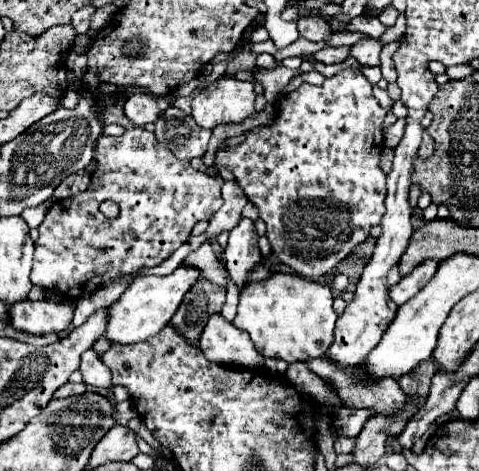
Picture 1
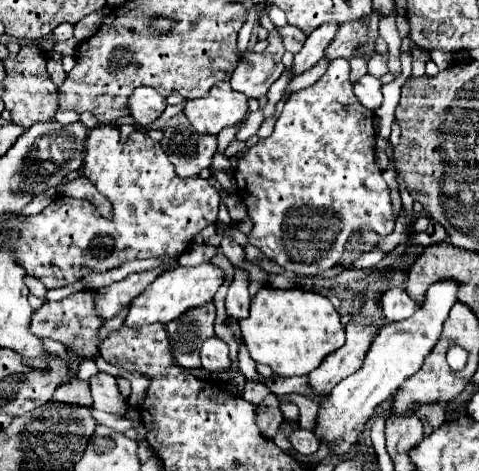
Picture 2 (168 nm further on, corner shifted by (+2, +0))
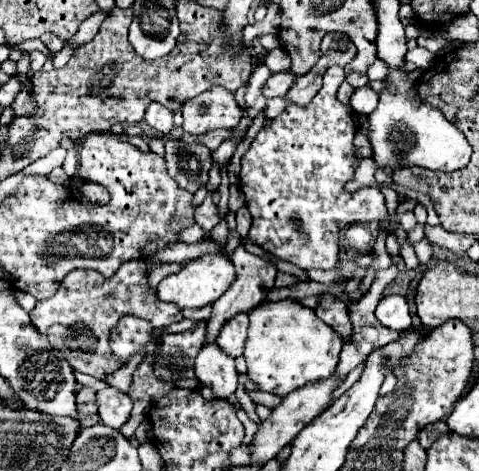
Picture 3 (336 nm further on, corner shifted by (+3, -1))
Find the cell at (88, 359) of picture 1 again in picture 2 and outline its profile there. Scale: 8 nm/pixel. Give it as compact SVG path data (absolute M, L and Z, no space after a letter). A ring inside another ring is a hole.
M98 373L94 377L90 377L90 387L92 387L92 407L94 409L102 409L108 413L124 413L126 411L126 401L122 399L118 385L116 385L116 377L108 375L108 373Z

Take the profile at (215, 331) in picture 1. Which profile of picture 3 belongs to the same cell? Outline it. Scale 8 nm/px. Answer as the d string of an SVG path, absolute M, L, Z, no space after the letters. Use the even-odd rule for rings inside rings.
M207 344L195 358L195 376L203 386L209 386L215 398L229 398L237 388L235 360L227 356L217 344Z

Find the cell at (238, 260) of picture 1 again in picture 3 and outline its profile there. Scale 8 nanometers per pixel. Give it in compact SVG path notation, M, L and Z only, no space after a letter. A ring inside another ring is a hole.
M245 312L235 316L233 320L229 320L223 326L223 330L217 338L217 344L219 344L219 348L223 348L223 352L227 352L227 356L239 358L243 354L245 340L247 340L247 326L249 326L249 320L247 320Z

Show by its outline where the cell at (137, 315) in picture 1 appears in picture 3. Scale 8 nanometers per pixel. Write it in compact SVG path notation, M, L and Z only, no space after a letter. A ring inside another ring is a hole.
M207 254L187 262L177 274L171 274L165 280L161 280L161 284L157 286L157 296L161 302L177 304L181 310L203 308L207 304L213 304L219 296L223 296L233 282L235 282L235 268L231 264L231 258L225 254Z

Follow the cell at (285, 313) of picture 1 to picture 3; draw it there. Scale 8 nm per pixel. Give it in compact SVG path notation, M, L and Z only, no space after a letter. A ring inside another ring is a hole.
M293 300L267 302L249 312L249 338L247 338L243 356L247 360L249 380L255 382L259 386L259 390L263 390L263 392L283 398L297 388L325 380L327 376L331 376L335 372L341 348L343 348L343 342L339 340L339 334L335 330L331 330L331 326L327 326L323 320L319 320L311 308L305 308Z

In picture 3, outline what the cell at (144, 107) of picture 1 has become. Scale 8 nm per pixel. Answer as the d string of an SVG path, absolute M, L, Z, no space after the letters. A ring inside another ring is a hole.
M149 104L145 112L145 122L161 134L169 134L173 128L173 112L163 104Z

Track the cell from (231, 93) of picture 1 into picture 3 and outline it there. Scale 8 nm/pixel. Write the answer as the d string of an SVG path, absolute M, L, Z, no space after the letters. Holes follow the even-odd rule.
M221 86L209 88L203 94L187 100L181 112L183 112L183 130L195 136L215 128L231 130L239 124L243 116L241 106L233 98L233 92L227 92Z

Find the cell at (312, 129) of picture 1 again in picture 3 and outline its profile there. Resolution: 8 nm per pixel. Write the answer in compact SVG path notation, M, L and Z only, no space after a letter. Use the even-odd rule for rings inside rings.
M331 66L323 74L323 86L309 106L301 108L287 104L287 108L265 128L259 130L249 152L241 160L239 188L245 192L247 208L253 214L253 224L249 230L251 240L265 252L279 260L291 262L297 268L335 268L339 260L339 230L357 224L387 218L385 198L375 188L363 188L357 192L347 192L345 184L353 178L359 160L353 156L355 138L355 114L351 106L337 100L337 88L345 80L341 66Z

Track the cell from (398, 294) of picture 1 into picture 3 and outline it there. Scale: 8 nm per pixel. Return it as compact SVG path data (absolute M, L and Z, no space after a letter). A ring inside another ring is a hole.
M403 296L381 298L381 302L377 304L377 310L375 310L375 316L389 330L407 332L411 328L411 314L409 314L409 306Z

